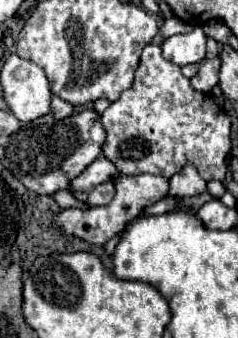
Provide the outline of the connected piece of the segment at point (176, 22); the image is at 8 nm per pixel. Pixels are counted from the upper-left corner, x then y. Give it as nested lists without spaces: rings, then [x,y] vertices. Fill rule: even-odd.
[[[168,18],[168,20],[164,20],[162,36],[164,36],[164,38],[170,38],[170,36],[174,36],[174,34],[190,32],[190,30],[192,30],[192,26],[190,26],[190,24],[186,24],[186,22],[182,22],[180,18]]]

